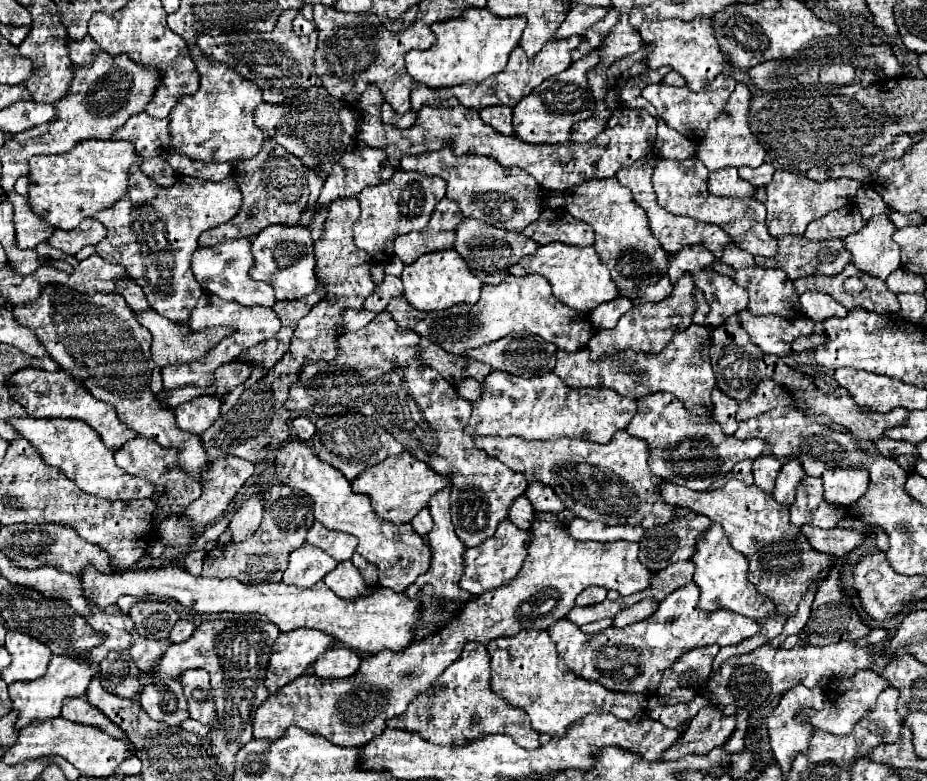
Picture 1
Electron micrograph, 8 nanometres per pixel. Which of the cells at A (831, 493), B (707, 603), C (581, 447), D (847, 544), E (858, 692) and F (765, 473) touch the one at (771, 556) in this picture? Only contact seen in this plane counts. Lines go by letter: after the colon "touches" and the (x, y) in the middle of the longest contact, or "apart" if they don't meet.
A: apart
B: touches (747, 568)
C: touches (662, 497)
D: touches (812, 547)
E: apart
F: touches (761, 488)

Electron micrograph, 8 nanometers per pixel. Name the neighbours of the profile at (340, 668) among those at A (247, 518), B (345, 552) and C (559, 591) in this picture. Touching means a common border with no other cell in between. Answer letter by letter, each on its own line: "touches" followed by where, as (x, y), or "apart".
A: apart
B: apart
C: touches (337, 678)

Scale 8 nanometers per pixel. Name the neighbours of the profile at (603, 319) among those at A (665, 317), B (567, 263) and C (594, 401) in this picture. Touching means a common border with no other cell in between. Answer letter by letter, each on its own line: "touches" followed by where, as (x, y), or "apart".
A: touches (617, 320)
B: touches (602, 303)
C: apart

